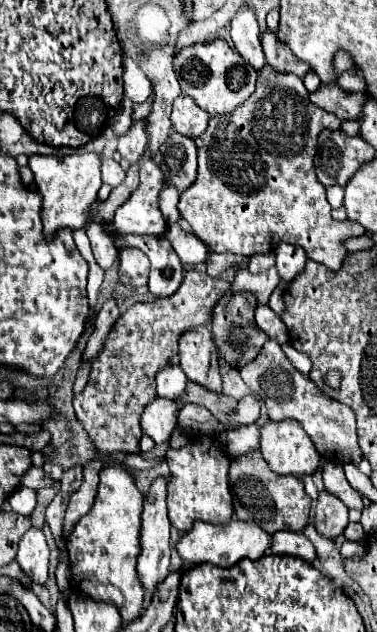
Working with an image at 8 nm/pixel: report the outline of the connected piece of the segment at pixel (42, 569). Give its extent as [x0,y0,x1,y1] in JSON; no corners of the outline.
[16,528,48,584]

